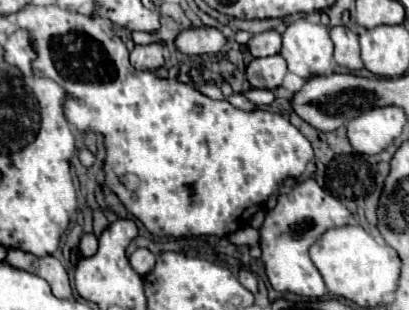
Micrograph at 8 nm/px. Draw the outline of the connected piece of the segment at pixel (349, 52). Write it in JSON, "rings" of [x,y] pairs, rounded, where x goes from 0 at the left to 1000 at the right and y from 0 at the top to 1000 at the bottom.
{"rings":[[[824,84],[804,97],[804,116],[819,142],[819,200],[829,213],[844,213],[853,226],[888,219],[888,200],[878,181],[878,123],[868,103],[858,103],[844,84]]]}

